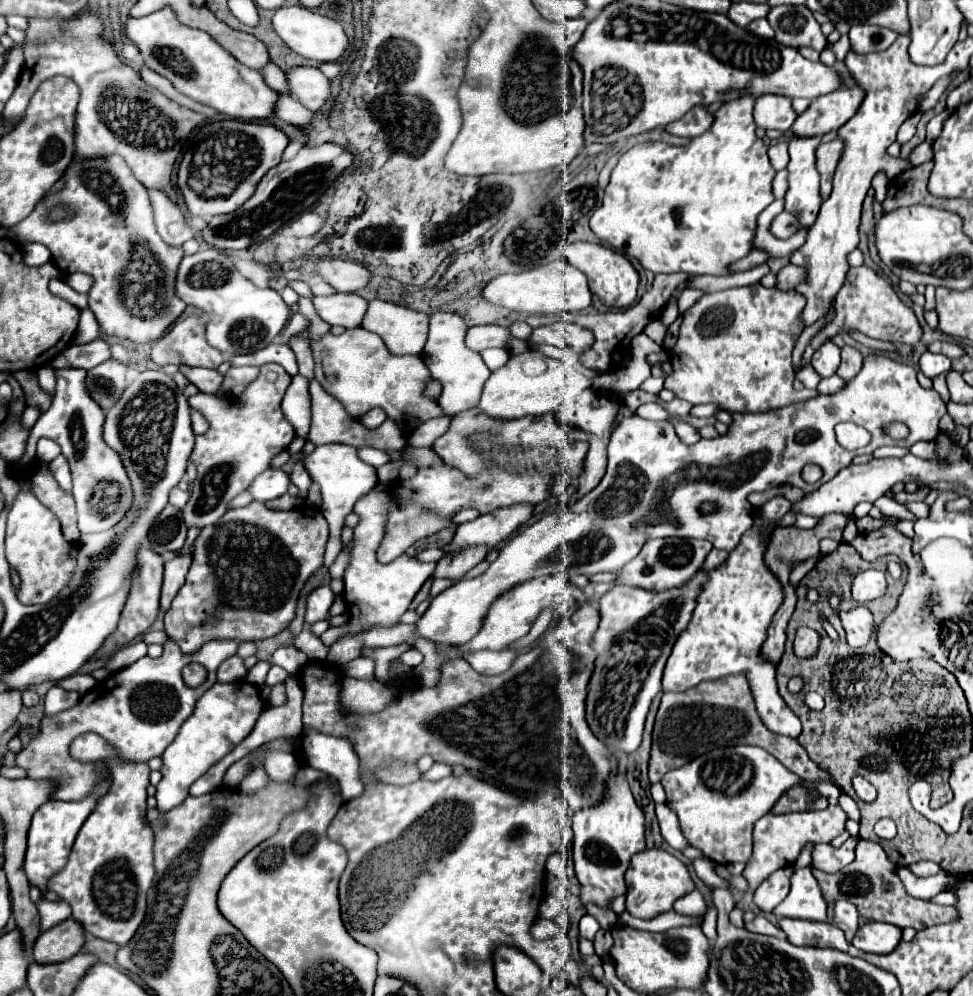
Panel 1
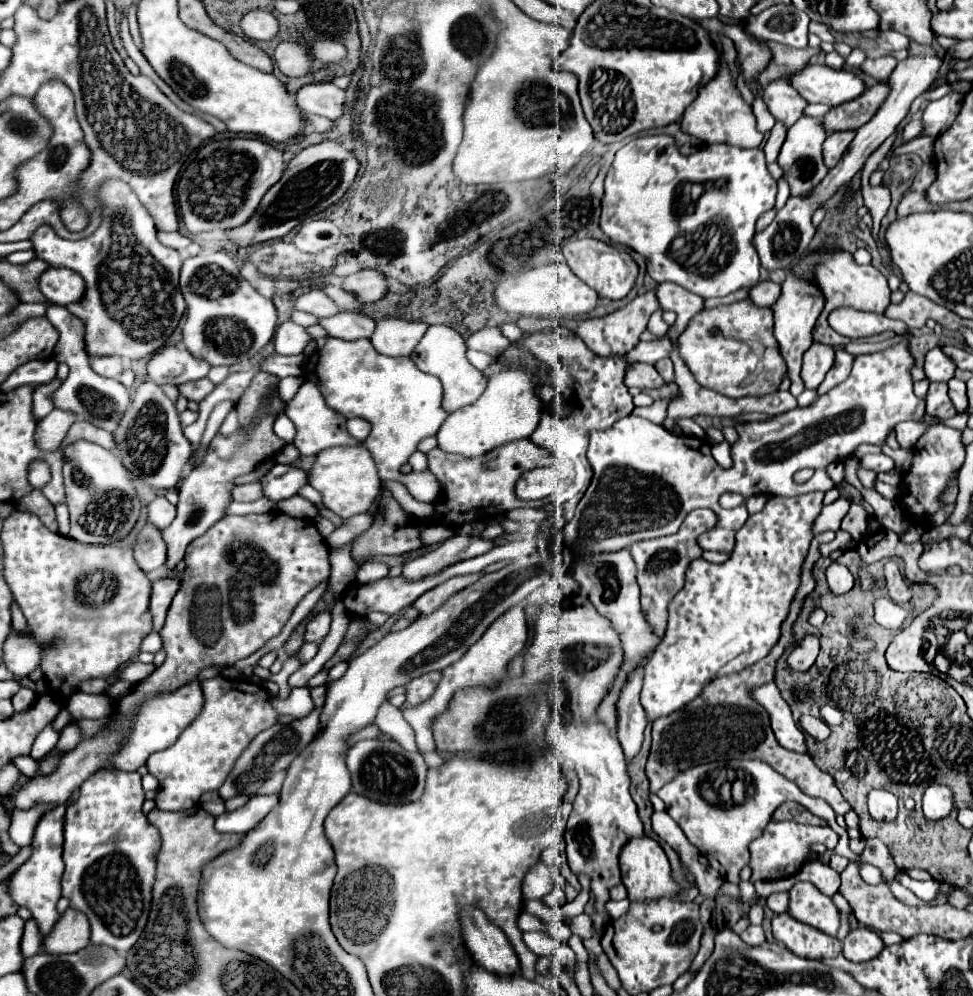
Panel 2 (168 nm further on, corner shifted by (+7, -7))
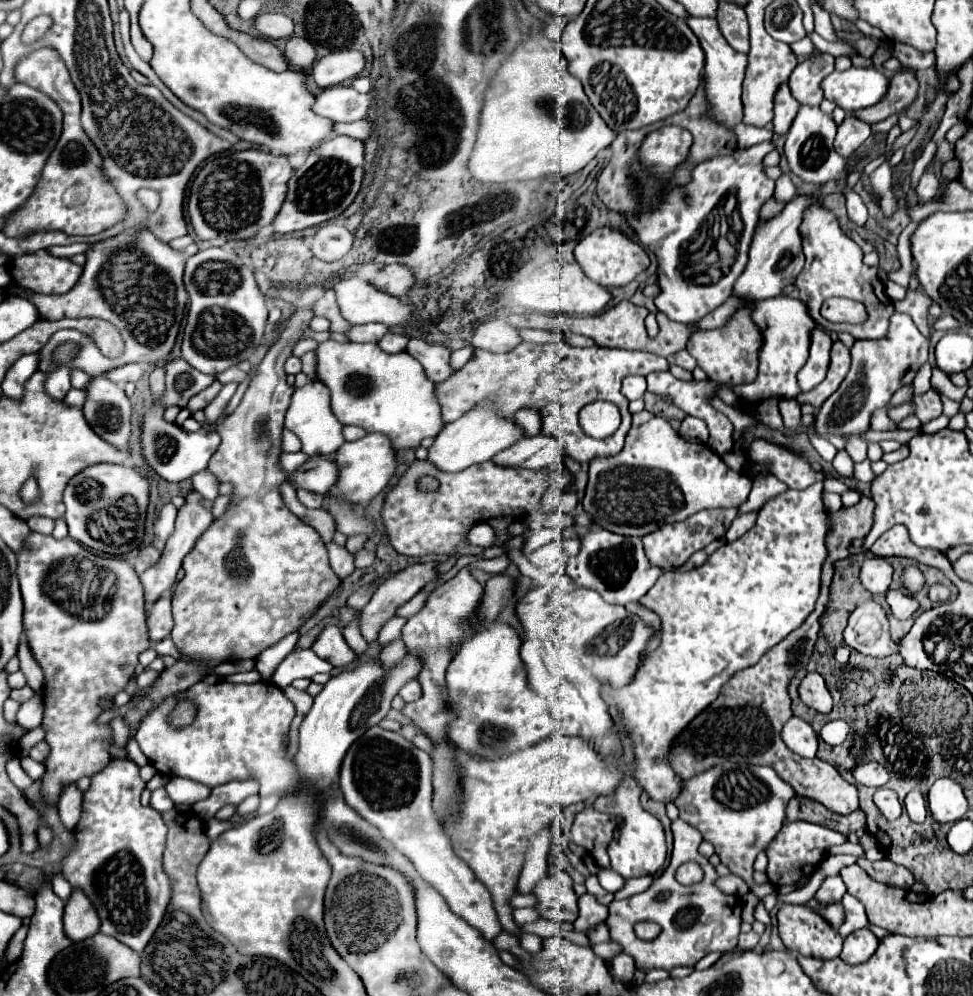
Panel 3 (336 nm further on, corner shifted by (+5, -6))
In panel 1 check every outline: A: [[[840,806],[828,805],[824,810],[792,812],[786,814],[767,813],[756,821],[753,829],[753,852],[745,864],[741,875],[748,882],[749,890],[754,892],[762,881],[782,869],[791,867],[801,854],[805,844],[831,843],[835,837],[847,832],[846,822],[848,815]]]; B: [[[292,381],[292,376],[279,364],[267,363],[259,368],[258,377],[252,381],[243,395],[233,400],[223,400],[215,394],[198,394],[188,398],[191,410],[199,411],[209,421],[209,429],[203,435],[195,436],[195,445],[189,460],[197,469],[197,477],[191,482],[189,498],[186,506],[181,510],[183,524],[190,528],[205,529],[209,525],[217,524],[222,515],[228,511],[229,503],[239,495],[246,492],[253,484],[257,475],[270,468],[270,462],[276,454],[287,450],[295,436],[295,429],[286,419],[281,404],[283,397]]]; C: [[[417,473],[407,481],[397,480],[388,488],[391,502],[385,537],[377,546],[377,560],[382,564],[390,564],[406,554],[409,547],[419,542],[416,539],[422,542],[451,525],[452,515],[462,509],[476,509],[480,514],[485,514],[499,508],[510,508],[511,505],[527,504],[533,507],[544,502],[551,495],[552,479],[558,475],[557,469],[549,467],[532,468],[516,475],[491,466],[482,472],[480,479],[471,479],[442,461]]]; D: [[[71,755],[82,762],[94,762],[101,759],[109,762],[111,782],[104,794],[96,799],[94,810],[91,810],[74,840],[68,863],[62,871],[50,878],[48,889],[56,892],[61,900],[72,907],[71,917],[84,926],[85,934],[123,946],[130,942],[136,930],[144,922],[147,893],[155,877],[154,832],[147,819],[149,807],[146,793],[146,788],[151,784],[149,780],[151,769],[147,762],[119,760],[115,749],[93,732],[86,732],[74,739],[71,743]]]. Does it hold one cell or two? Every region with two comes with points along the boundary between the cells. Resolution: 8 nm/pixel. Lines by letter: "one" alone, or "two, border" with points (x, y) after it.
A: one
B: one
C: one
D: one

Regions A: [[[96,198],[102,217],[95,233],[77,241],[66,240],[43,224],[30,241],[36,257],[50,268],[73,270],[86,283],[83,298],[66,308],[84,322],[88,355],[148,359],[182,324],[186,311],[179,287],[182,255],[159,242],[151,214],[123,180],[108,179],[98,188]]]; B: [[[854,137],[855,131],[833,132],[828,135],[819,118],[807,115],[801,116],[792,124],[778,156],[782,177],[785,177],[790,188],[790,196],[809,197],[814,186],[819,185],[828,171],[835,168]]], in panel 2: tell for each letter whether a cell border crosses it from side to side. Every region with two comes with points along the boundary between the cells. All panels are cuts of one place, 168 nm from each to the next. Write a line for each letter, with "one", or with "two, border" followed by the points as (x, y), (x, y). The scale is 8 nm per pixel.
A: one
B: two, border (827, 134), (821, 145), (821, 157), (827, 171)

